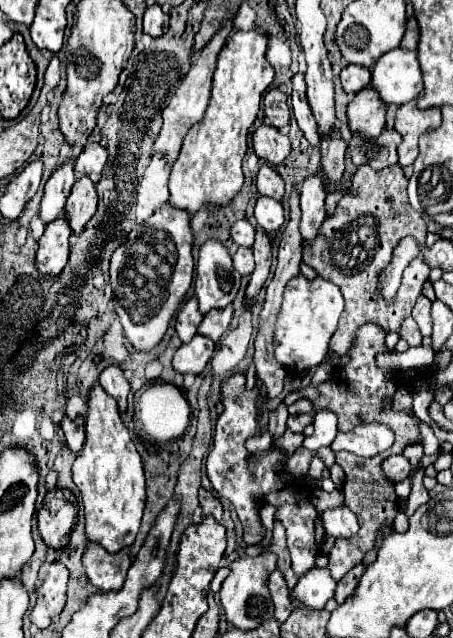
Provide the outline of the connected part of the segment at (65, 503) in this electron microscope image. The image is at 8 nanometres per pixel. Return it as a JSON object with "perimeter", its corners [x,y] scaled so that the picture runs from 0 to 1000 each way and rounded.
{"perimeter":[[[126,766],[104,773],[95,798],[82,807],[86,839],[104,857],[139,861],[152,851],[170,813],[170,782],[152,766]]]}

